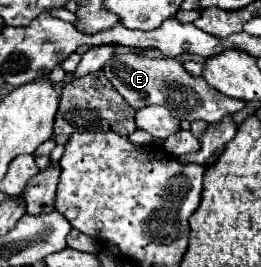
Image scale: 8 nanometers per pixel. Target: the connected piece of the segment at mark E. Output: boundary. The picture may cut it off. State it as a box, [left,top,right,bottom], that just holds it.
[103,53,245,123]

